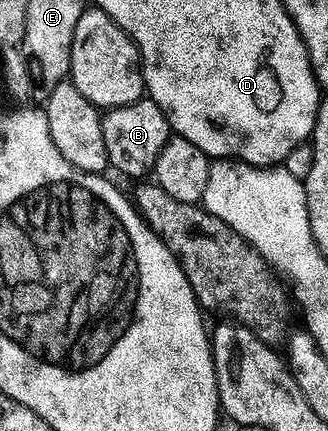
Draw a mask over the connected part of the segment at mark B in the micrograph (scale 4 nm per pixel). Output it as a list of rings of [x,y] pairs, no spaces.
[[[149,96],[140,97],[132,104],[109,107],[101,115],[101,122],[109,165],[133,180],[141,179],[153,171],[161,149],[172,135],[164,112]]]

